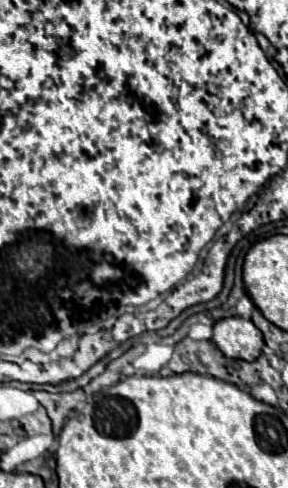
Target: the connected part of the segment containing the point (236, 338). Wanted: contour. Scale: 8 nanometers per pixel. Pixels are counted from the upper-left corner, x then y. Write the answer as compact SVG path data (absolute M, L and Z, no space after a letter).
M241 316L221 318L213 324L213 342L227 358L241 358L253 362L263 348L261 330Z

